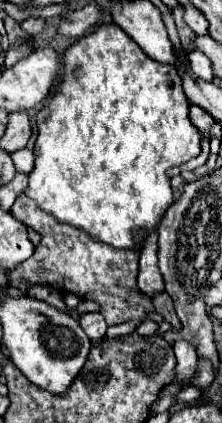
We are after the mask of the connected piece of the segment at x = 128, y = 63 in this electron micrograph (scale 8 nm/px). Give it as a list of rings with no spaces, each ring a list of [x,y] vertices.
[[[107,23],[107,25],[97,27],[93,33],[81,37],[77,43],[73,43],[69,49],[65,49],[61,83],[57,85],[55,95],[51,99],[47,99],[45,107],[37,113],[35,125],[39,131],[39,135],[35,139],[35,149],[33,149],[35,151],[35,169],[29,175],[29,185],[25,189],[25,195],[35,199],[43,211],[55,215],[61,223],[75,225],[75,227],[83,229],[85,233],[89,233],[91,237],[95,237],[95,239],[99,239],[115,249],[135,249],[133,231],[143,229],[145,235],[149,235],[151,229],[159,225],[161,217],[165,215],[165,211],[173,203],[173,191],[171,191],[169,177],[165,175],[165,171],[169,167],[177,167],[177,165],[181,165],[181,163],[185,163],[201,153],[201,131],[189,121],[189,101],[183,93],[181,79],[175,71],[175,65],[159,63],[159,61],[147,57],[143,53],[143,49],[127,33],[123,33],[123,29],[115,23]]]

